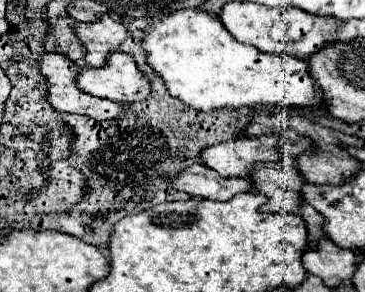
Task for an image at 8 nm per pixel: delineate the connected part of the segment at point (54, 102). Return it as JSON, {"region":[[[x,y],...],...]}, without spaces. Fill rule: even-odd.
{"region":[[[43,54],[39,70],[47,78],[47,86],[49,86],[47,100],[55,110],[85,114],[95,120],[121,116],[123,112],[121,104],[89,96],[75,86],[75,76],[79,72],[79,66],[73,64],[69,58],[61,54]]]}

